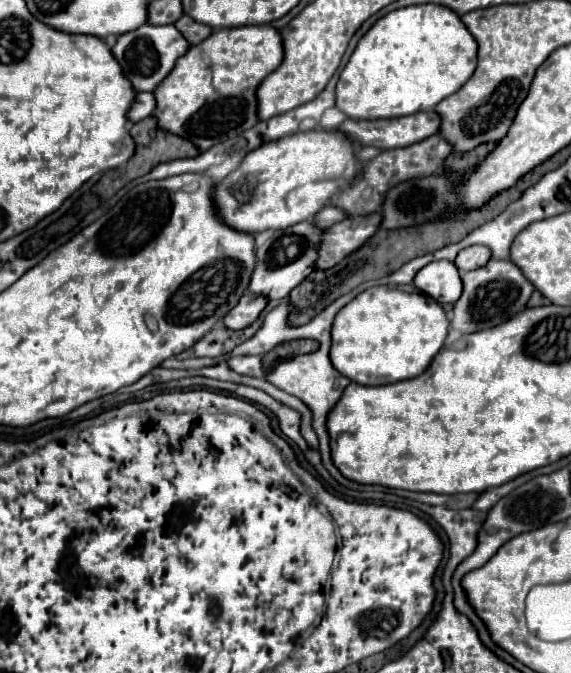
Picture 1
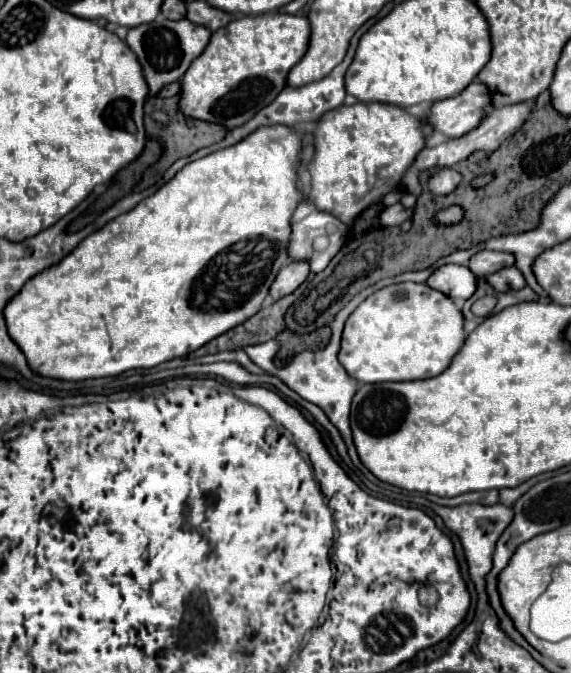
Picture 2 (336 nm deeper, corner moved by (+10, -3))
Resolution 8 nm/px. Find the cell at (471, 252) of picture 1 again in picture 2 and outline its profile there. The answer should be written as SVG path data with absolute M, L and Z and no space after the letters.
M479 251L469 259L469 269L473 271L473 275L477 277L485 277L489 273L495 273L503 267L513 265L513 255L509 253L499 253L499 251Z

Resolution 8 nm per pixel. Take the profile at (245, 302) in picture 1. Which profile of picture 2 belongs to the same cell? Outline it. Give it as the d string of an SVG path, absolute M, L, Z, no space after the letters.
M295 261L285 265L269 289L271 299L277 301L285 295L291 295L307 279L307 275L309 275L309 265L305 261Z

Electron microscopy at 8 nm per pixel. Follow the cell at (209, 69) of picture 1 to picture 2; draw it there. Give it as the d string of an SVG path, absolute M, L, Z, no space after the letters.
M265 13L259 17L233 19L227 27L211 35L209 47L205 47L181 79L179 111L191 119L221 123L227 131L245 125L285 89L287 73L305 55L307 45L307 17Z

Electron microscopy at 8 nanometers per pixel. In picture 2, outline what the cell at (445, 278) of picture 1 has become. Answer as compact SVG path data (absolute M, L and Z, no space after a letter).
M441 265L431 273L427 285L441 291L443 295L451 297L453 301L465 301L475 293L477 279L463 265Z

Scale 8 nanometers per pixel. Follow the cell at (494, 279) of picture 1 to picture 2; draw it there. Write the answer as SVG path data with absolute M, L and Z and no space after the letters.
M505 267L485 279L497 293L509 293L509 291L517 291L525 287L525 279L517 267Z

